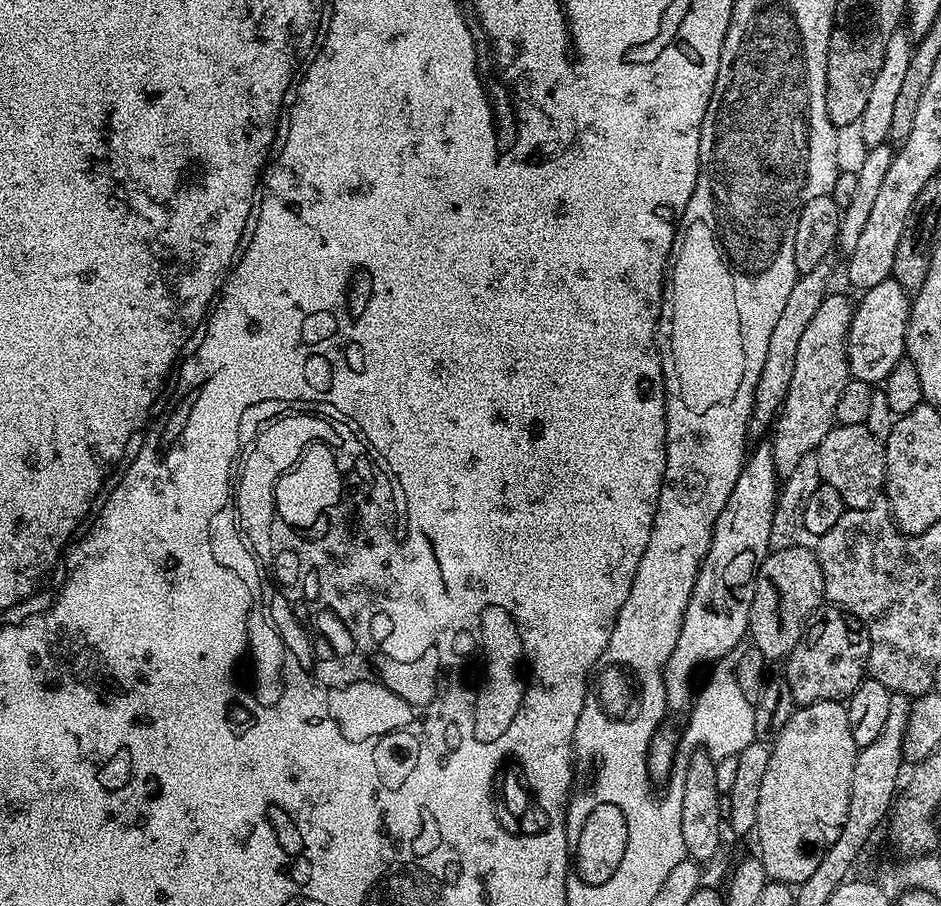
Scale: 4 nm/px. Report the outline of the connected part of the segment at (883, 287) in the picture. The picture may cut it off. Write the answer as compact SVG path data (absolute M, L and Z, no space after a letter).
M889 278L878 286L867 289L854 304L848 331L848 375L851 379L879 385L894 370L899 360L905 359L906 326L908 325L909 293L898 282Z

